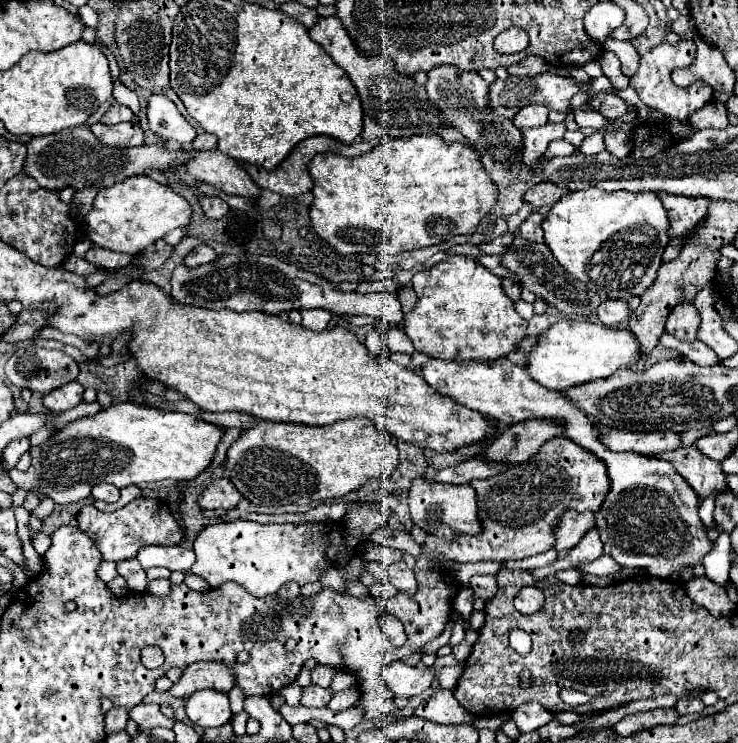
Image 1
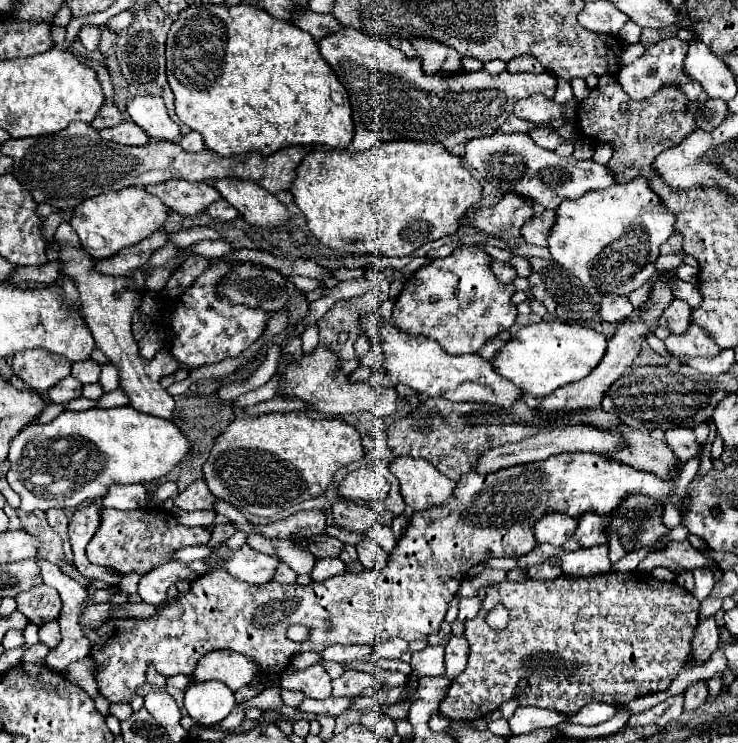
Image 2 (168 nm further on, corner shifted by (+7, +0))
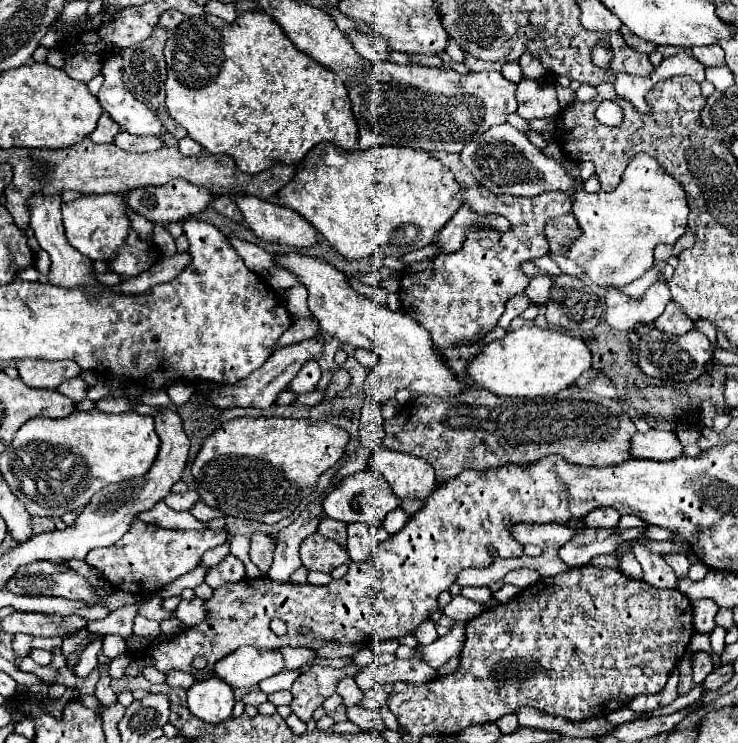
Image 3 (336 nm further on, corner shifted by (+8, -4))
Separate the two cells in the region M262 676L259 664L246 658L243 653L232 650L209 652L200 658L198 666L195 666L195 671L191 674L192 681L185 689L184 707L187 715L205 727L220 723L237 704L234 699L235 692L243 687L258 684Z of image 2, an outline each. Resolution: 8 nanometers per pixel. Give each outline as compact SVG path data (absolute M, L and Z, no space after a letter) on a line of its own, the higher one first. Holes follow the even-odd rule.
M232 650L211 651L200 658L198 666L191 674L193 682L221 681L232 691L256 685L263 674L259 664L246 658L243 653Z
M221 681L190 682L185 689L187 715L201 726L215 725L228 717L236 705L235 691Z

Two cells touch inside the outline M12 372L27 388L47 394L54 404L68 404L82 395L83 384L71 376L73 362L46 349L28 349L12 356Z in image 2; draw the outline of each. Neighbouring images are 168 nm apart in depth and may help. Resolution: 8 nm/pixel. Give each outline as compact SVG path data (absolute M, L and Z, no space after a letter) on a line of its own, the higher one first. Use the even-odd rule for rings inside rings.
M28 349L12 356L12 372L27 388L46 393L58 381L71 376L73 362L46 349Z
M68 376L58 381L57 385L53 385L46 394L54 404L68 404L69 401L78 399L82 395L82 386L83 384L74 376Z

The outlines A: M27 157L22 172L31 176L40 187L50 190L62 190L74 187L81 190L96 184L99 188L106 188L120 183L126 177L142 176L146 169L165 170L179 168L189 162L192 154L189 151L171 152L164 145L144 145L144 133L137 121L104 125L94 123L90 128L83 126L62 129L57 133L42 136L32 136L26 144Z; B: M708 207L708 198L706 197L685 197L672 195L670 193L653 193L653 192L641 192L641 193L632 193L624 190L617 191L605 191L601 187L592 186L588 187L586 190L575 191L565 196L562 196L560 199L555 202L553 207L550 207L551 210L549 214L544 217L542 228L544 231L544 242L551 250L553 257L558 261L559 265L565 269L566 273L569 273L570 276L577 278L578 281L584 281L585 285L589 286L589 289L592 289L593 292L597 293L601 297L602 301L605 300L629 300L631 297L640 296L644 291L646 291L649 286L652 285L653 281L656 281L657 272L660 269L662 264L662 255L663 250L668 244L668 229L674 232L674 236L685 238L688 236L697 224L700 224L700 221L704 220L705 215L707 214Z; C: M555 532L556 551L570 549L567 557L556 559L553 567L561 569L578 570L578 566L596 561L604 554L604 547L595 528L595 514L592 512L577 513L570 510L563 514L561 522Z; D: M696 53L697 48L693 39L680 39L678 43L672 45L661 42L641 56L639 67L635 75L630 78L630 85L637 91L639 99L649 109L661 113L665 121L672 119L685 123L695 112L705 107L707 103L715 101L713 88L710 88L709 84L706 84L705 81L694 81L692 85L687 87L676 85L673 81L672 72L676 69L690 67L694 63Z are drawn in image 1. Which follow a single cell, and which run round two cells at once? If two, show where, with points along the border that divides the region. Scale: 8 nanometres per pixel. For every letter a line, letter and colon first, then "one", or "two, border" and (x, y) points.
A: two, border (90, 128), (92, 134), (104, 144), (120, 148), (144, 145)
B: two, border (658, 193), (665, 210), (670, 227)
C: two, border (594, 528), (591, 528), (570, 549)
D: one

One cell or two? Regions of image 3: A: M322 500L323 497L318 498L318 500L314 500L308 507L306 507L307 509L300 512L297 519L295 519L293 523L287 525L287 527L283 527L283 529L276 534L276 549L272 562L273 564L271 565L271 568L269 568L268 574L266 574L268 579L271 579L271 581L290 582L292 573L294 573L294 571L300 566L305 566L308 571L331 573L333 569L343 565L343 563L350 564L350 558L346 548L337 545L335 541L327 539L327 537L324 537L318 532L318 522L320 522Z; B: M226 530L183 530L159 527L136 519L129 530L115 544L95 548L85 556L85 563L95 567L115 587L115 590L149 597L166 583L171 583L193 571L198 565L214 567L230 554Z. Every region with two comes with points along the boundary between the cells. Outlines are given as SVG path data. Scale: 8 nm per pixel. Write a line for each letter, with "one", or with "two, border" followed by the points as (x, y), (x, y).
A: two, border (317, 532), (315, 531), (310, 534), (299, 546), (299, 557), (302, 565)
B: two, border (226, 542), (210, 548), (200, 558), (200, 564)

